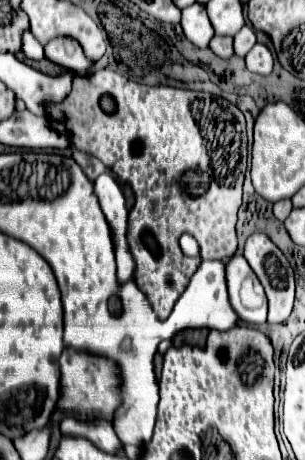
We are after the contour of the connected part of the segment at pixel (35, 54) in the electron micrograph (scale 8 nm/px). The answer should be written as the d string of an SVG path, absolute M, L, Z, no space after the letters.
M26 32L26 34L22 36L22 52L24 52L26 58L30 58L30 60L42 60L42 58L44 58L42 44L38 44L38 40L36 40L30 32Z

